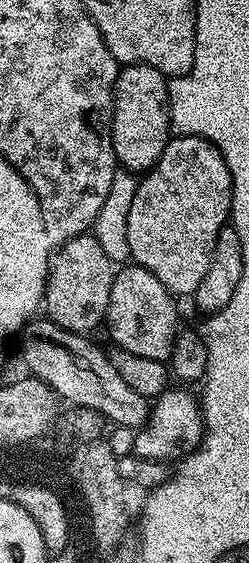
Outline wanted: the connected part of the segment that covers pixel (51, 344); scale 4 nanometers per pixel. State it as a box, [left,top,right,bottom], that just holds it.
[20,317,151,429]

